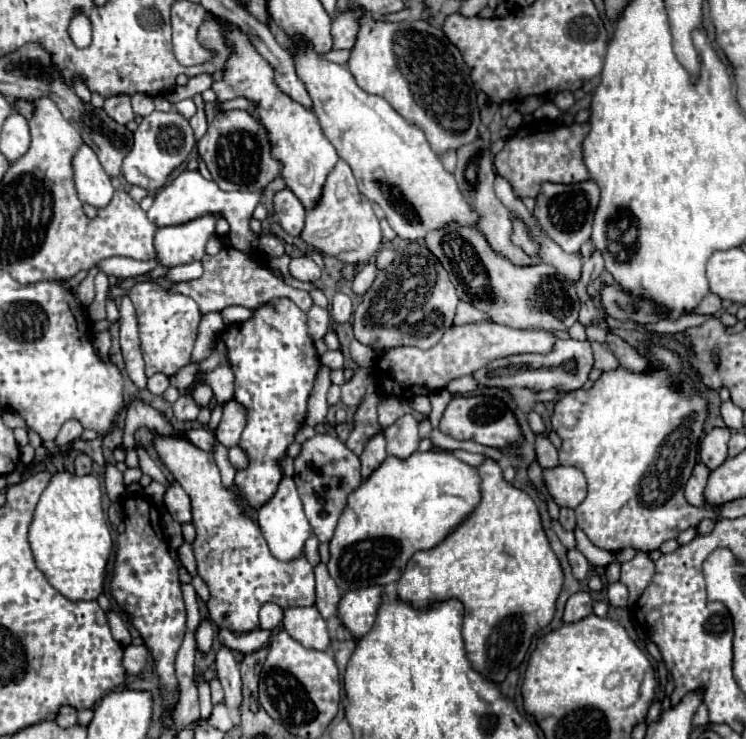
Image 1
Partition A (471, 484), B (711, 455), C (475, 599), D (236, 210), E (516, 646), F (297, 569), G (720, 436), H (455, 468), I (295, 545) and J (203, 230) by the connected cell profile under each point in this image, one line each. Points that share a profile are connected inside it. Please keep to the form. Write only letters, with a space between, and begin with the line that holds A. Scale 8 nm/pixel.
A H
B G
C E
D
F
I
J

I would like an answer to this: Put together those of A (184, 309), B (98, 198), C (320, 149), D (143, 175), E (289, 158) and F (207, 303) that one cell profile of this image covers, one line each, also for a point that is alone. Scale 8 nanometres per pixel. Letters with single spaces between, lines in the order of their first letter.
A
B
C E
D
F

